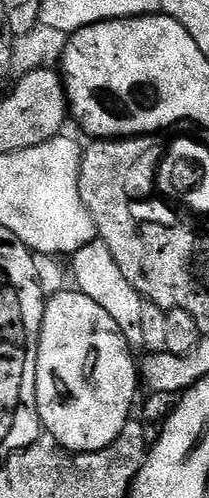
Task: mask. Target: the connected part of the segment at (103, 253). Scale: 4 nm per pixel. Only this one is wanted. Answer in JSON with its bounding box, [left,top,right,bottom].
[71,240,143,347]

